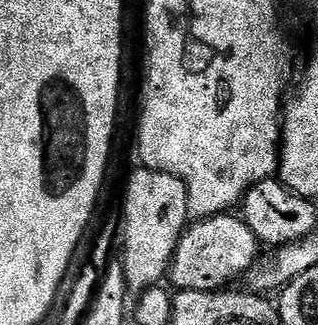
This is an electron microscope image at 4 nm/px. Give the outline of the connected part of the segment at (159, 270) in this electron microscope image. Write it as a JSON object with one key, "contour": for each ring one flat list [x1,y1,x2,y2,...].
{"contour":[[138,168,126,182,126,203,122,206,122,255,126,285,141,292,157,286,167,277,170,261,182,233,191,221,188,188,176,176,159,170]]}

